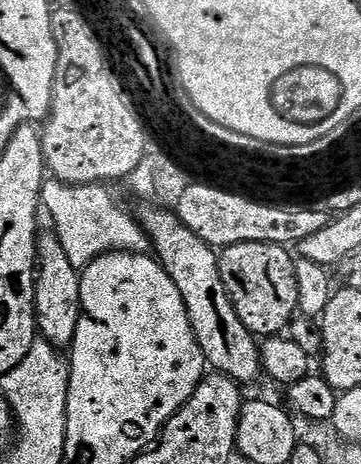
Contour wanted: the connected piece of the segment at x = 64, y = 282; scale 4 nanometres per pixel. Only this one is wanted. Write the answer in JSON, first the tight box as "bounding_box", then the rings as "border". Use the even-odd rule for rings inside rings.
{"bounding_box":[34,232,82,348],"border":[[[42,232],[38,236],[38,260],[34,280],[34,320],[36,330],[45,341],[59,348],[74,345],[76,328],[82,319],[80,300],[80,280],[82,275],[68,260],[64,244],[52,232]]]}

